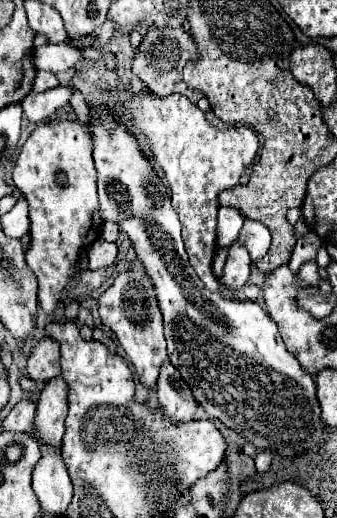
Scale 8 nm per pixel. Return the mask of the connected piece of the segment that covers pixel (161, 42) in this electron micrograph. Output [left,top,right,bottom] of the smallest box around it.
[133,26,203,104]

